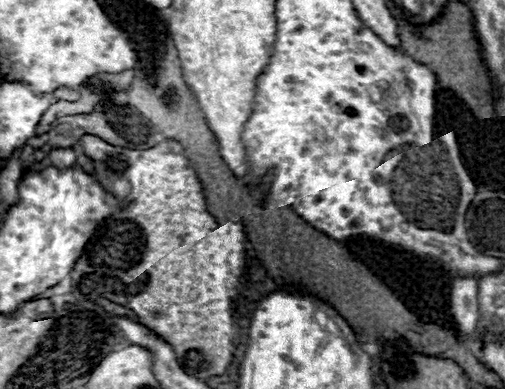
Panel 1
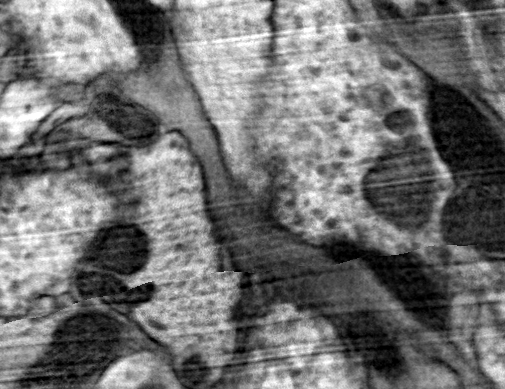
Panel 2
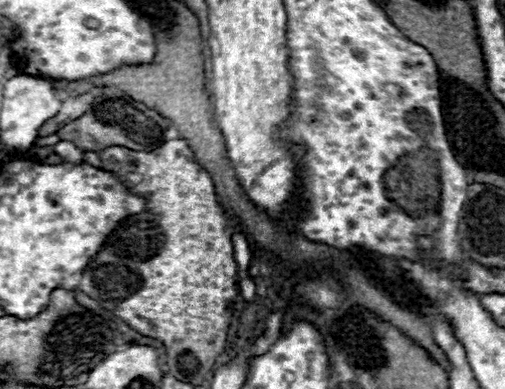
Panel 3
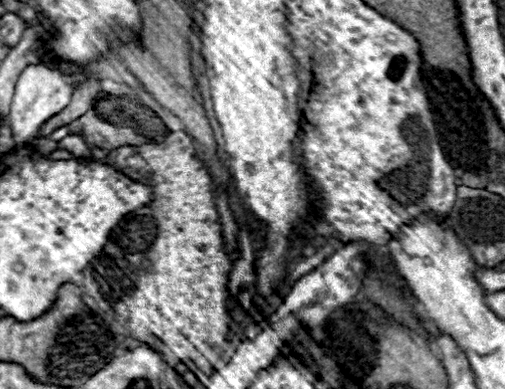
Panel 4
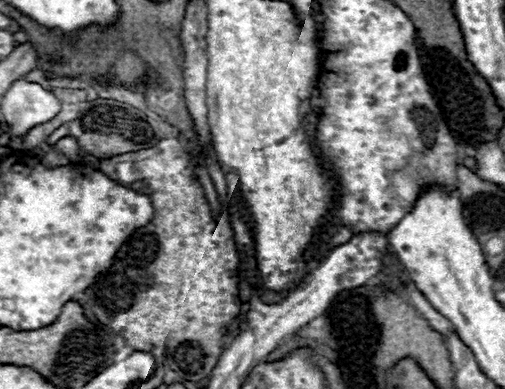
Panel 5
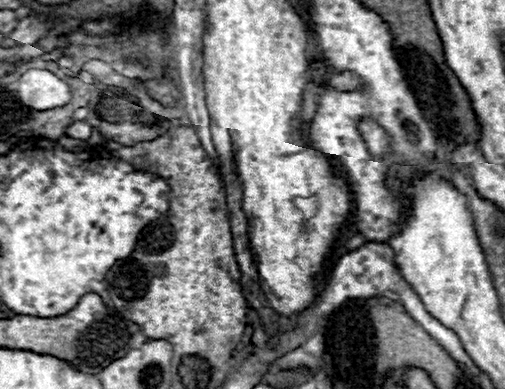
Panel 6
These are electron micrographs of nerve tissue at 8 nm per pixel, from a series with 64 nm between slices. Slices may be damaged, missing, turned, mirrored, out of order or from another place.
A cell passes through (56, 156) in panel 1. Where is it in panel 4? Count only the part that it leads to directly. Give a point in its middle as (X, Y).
(74, 143)

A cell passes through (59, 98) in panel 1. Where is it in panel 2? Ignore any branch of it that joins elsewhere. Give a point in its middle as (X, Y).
(69, 92)

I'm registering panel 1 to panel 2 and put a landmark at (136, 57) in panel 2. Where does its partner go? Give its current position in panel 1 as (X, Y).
(130, 57)

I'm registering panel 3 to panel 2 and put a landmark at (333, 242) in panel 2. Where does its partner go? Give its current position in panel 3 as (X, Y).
(349, 244)

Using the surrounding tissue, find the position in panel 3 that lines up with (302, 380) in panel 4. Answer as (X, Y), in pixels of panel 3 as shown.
(303, 370)

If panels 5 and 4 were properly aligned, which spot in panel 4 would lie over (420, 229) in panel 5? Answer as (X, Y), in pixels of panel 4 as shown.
(415, 236)

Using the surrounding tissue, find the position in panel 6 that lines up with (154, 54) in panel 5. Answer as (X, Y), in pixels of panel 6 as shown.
(150, 39)

